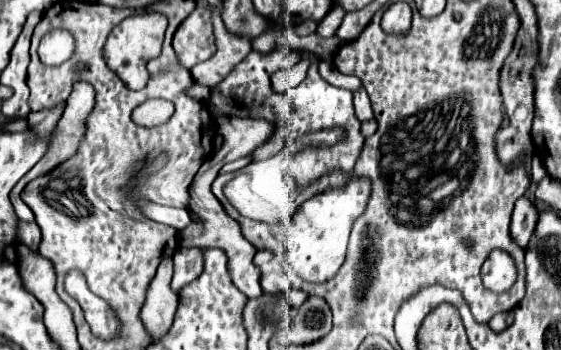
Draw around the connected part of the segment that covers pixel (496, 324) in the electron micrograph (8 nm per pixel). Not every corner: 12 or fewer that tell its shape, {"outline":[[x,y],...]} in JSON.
{"outline":[[512,311],[490,319],[492,331],[504,331],[512,325]]}

